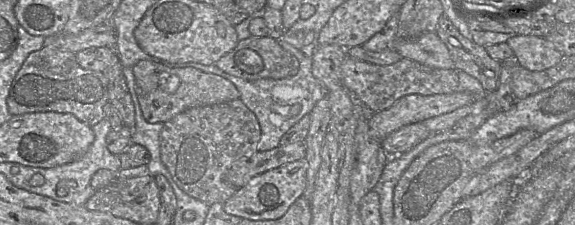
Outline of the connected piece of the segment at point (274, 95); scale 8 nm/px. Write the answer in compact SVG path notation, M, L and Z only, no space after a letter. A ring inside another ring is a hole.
M281 39L277 40L287 52L298 60L299 63L299 70L297 74L287 79L246 80L229 75L228 73L220 70L214 64L202 65L196 62L185 62L166 65L176 68L193 67L204 73L218 75L231 82L240 93L239 99L255 114L259 122L261 137L257 146L258 151L268 151L280 146L282 136L303 116L309 115L319 100L327 96L327 92L321 83L312 74L312 58L306 56L301 50L282 41ZM295 104L301 105L301 110L296 116L291 116L290 108Z

